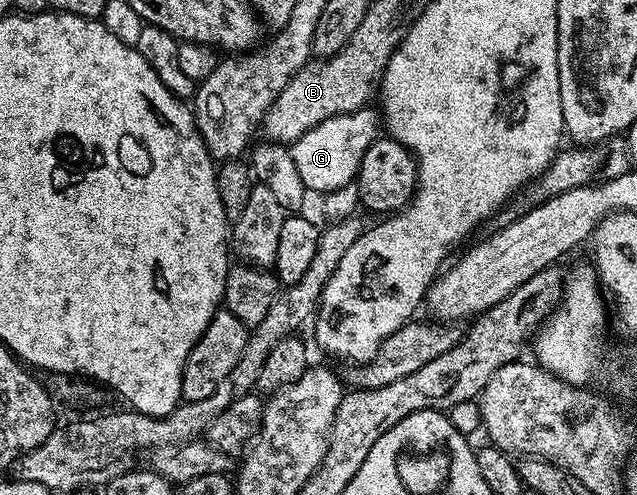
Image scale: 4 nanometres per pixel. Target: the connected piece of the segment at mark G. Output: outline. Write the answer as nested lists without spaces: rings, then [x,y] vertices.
[[[371,105],[349,114],[337,114],[309,129],[290,146],[292,160],[295,161],[295,167],[305,189],[311,193],[315,191],[318,195],[324,195],[354,182],[358,167],[362,163],[363,153],[379,137],[380,129],[380,114]]]

